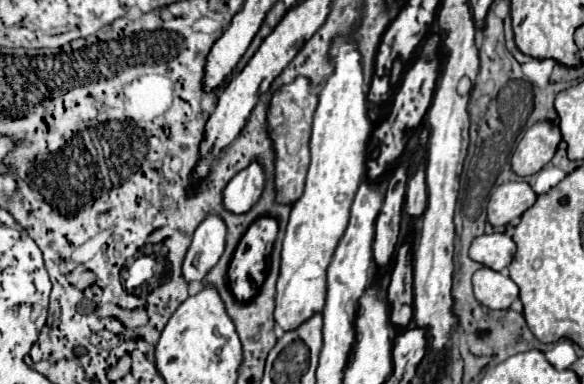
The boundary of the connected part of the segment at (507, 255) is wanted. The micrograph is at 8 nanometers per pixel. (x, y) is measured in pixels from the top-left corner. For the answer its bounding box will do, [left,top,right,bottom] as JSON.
[469,233,515,271]

